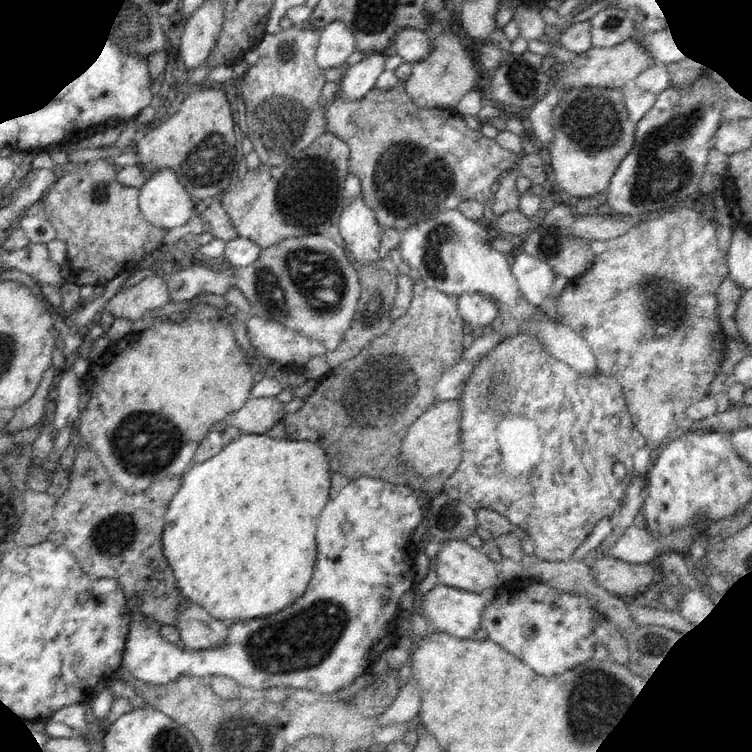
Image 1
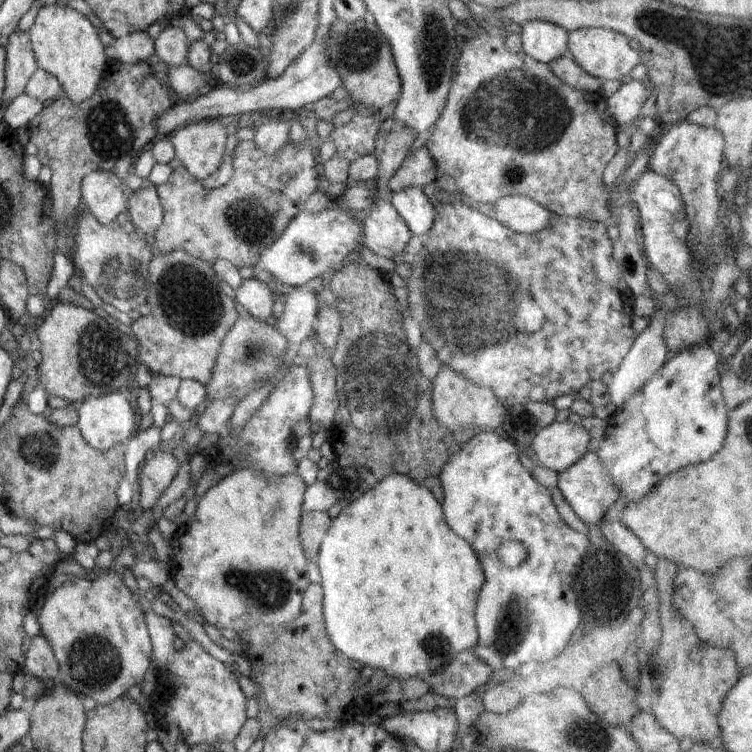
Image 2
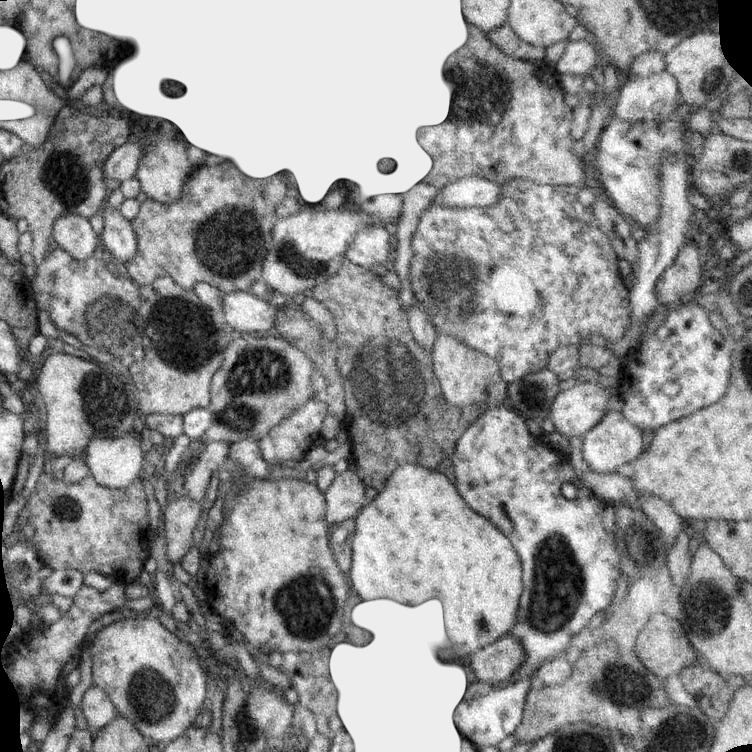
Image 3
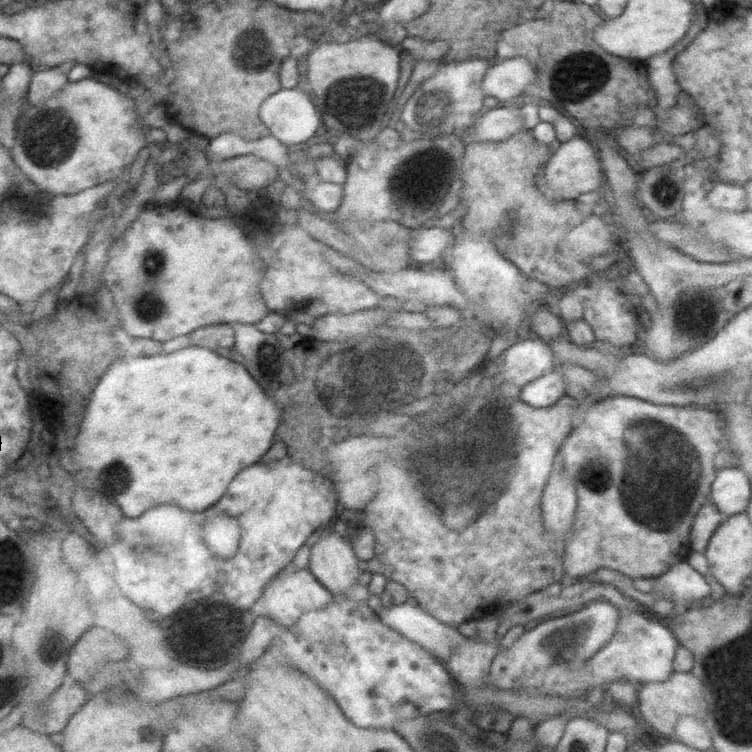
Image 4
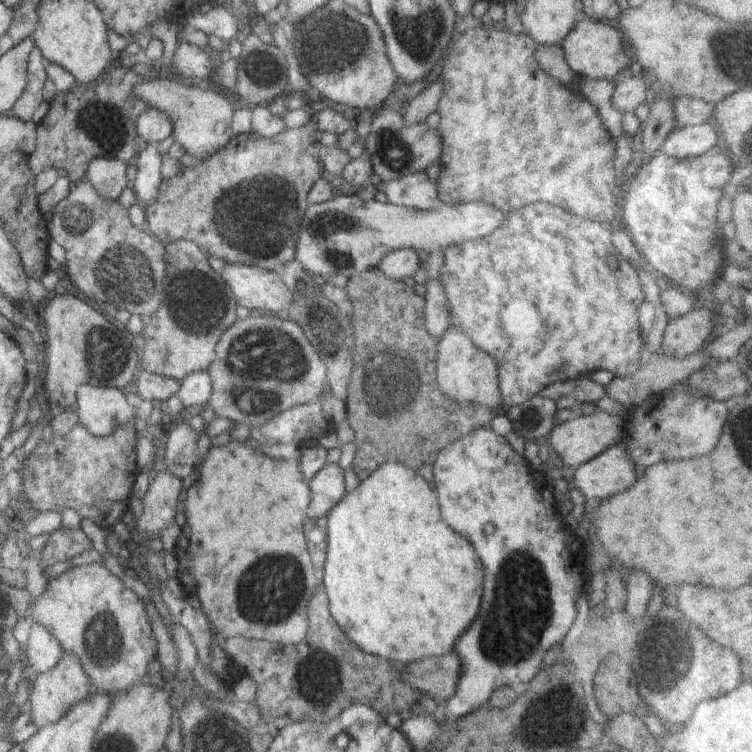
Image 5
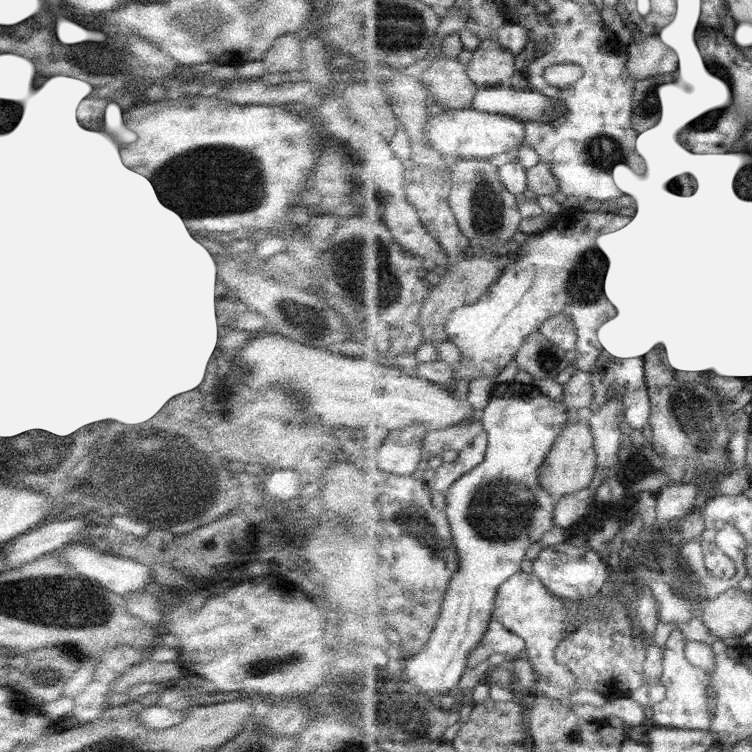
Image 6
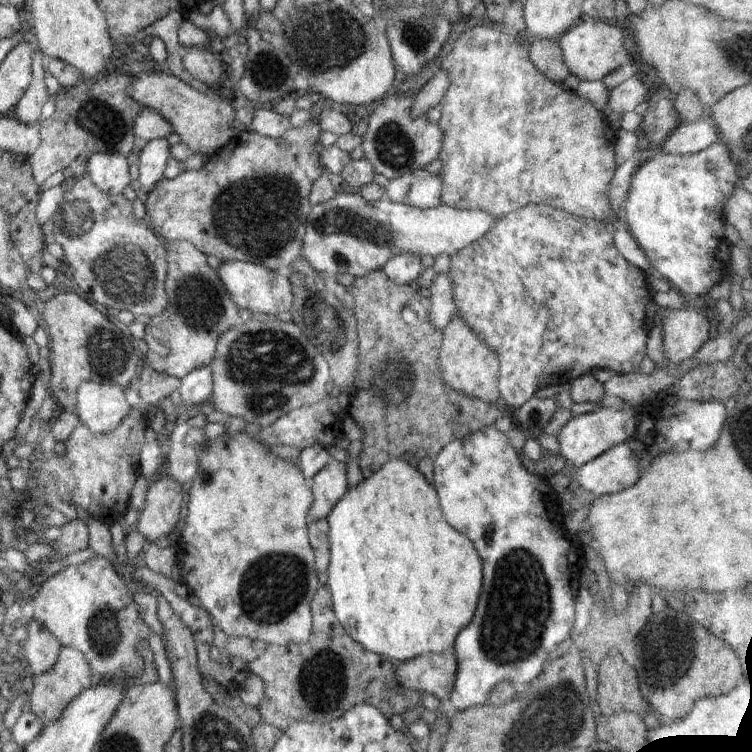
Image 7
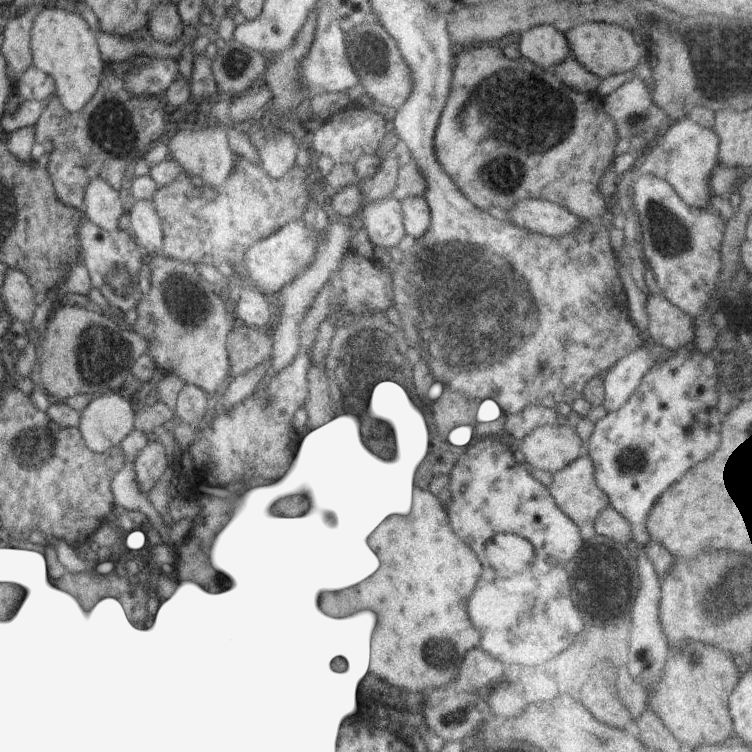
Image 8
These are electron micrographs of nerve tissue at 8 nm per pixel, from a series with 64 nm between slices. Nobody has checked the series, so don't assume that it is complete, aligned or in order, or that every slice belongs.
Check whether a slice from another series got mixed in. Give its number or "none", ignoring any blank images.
6

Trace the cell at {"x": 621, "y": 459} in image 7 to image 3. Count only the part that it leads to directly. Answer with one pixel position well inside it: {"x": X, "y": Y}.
{"x": 614, "y": 442}

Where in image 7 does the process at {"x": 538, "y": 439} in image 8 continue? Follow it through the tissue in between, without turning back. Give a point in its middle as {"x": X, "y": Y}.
{"x": 584, "y": 438}

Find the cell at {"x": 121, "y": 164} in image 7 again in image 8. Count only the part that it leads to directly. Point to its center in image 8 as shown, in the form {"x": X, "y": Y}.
{"x": 103, "y": 206}

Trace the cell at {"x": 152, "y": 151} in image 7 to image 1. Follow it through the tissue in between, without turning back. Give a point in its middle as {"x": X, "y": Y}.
{"x": 359, "y": 79}

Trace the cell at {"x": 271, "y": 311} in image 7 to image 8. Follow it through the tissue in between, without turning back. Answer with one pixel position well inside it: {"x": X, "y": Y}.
{"x": 252, "y": 310}

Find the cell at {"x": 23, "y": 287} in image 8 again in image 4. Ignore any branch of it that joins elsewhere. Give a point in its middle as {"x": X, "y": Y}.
{"x": 406, "y": 6}

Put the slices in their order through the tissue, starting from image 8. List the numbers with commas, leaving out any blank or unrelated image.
8, 4, 2, 3, 1, 5, 7

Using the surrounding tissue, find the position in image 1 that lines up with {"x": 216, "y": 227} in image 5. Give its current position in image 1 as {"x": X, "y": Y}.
{"x": 377, "y": 157}

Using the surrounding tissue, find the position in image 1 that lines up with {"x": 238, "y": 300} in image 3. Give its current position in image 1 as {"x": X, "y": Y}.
{"x": 365, "y": 218}

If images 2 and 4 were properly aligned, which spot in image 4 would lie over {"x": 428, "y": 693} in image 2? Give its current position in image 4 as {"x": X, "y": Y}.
{"x": 71, "y": 476}

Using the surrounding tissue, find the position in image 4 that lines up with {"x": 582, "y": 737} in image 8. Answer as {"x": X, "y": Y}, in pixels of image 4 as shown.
{"x": 51, "y": 635}

